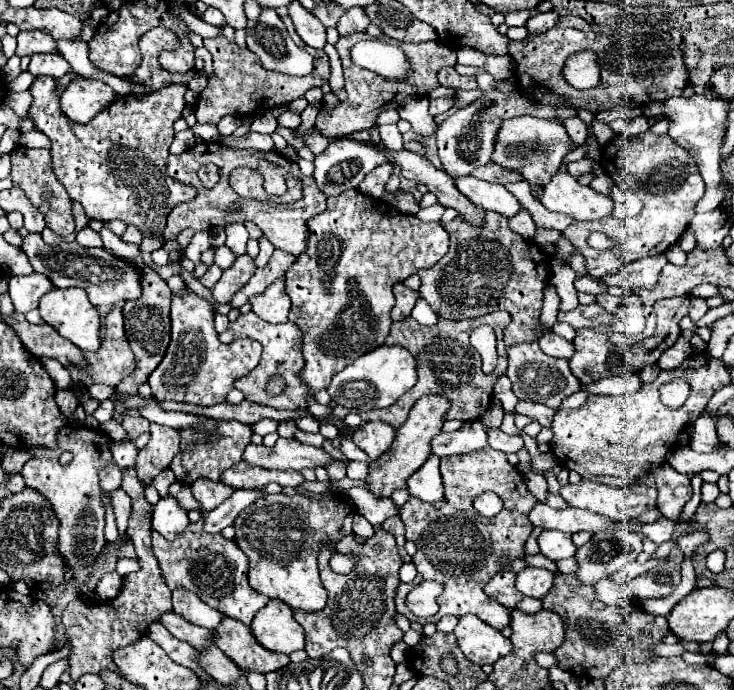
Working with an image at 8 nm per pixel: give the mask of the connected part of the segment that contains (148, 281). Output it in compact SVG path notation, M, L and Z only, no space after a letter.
M136 258L134 262L140 266L140 270L144 270L144 296L140 296L138 300L126 302L124 326L126 326L126 334L128 334L128 342L132 346L132 352L138 358L138 368L136 368L136 374L124 378L116 386L116 392L120 392L120 394L136 394L140 384L144 384L148 380L148 376L154 372L154 368L162 362L164 352L170 342L170 318L168 318L170 290L168 290L168 284L150 266L146 266L142 258Z

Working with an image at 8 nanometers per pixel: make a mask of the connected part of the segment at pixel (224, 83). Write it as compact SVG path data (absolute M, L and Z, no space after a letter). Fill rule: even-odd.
M224 36L204 40L212 58L216 78L210 80L210 86L200 94L196 102L196 120L218 124L226 114L232 116L254 116L260 108L270 110L278 104L292 102L294 98L304 96L310 88L322 88L330 80L330 60L324 50L306 50L314 56L314 72L306 76L288 76L280 72L268 72L250 50L238 48L234 42L228 42Z

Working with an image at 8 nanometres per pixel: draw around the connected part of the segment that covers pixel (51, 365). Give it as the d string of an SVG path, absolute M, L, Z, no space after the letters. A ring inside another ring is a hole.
M40 358L40 362L44 364L44 370L50 374L52 382L56 384L58 390L66 390L68 386L72 386L72 378L70 378L70 372L56 360L52 358Z

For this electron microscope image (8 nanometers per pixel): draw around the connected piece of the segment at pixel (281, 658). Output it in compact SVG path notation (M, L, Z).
M224 618L224 622L218 626L218 634L220 638L216 638L216 646L228 654L228 658L232 658L244 672L266 674L290 662L290 656L266 650L248 626L232 618Z

